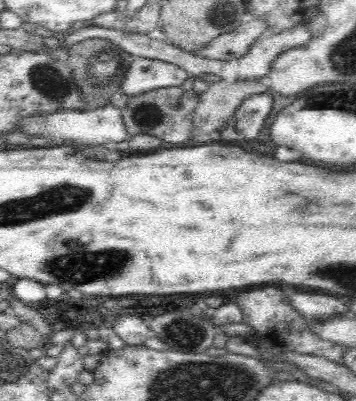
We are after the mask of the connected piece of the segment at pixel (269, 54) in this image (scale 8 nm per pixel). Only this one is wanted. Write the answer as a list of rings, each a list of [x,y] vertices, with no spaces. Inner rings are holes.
[[[300,25],[275,35],[258,37],[252,46],[249,46],[248,52],[239,58],[236,79],[266,82],[272,63],[278,56],[293,48],[302,48],[310,39],[307,25]]]

